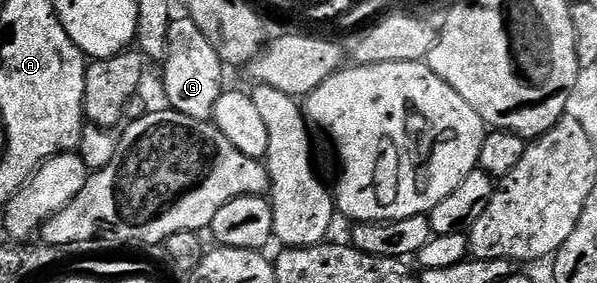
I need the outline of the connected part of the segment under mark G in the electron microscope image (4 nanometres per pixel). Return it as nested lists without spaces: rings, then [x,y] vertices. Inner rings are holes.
[[[172,18],[167,38],[167,58],[162,60],[163,95],[167,98],[166,106],[177,113],[185,113],[190,119],[210,120],[215,113],[217,101],[223,96],[223,71],[225,64],[209,45],[209,37],[197,29],[197,25],[189,18]]]

